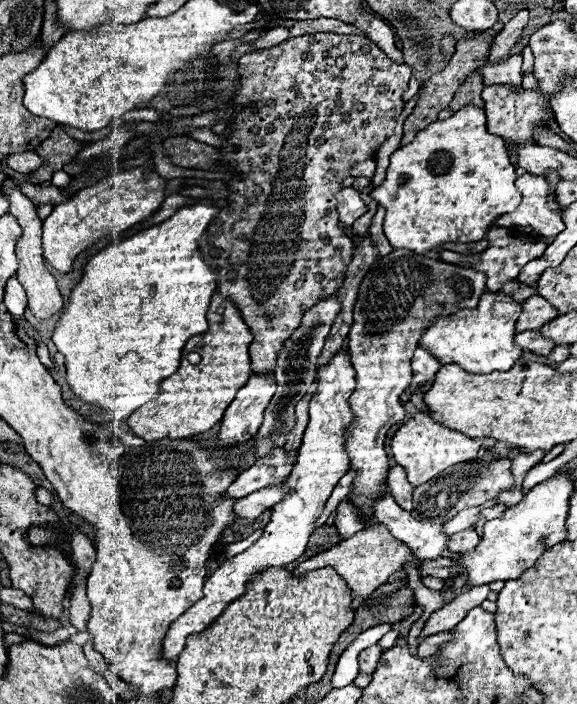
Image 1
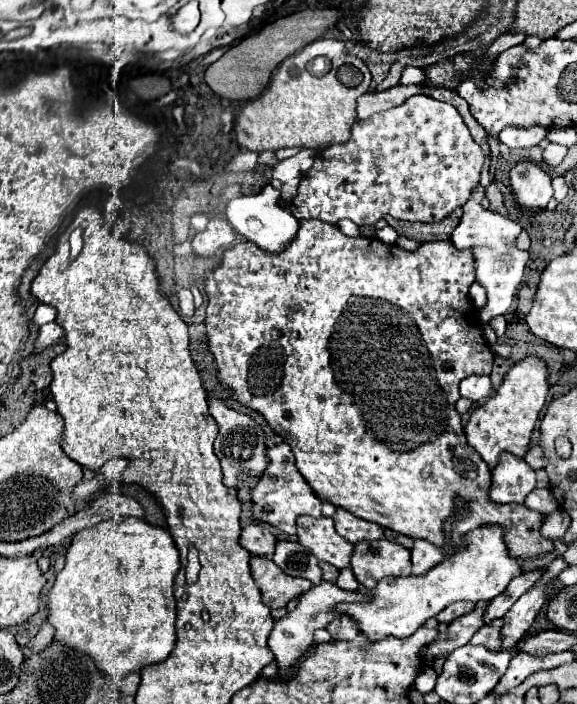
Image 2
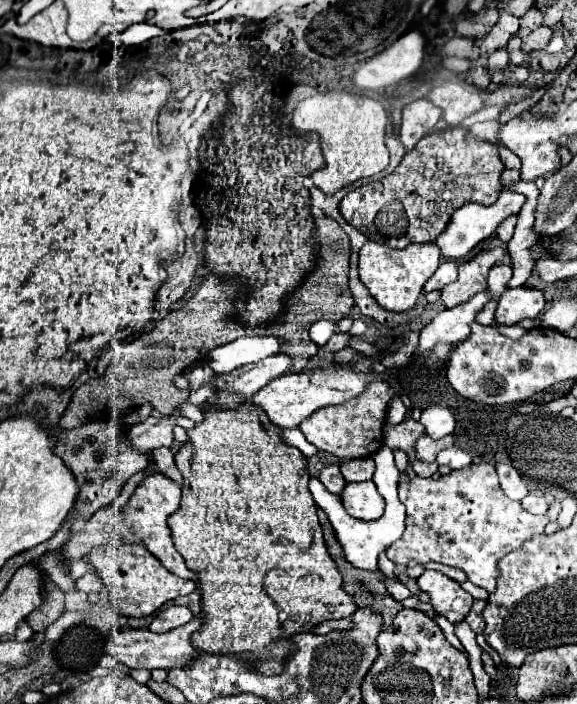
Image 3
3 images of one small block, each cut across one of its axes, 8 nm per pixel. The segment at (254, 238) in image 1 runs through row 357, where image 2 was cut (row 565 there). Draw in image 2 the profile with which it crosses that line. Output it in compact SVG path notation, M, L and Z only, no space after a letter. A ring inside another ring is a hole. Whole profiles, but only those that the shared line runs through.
M252 556L250 570L256 586L262 592L262 602L272 610L284 608L290 600L298 598L312 586L306 578L284 574L270 558L264 556Z

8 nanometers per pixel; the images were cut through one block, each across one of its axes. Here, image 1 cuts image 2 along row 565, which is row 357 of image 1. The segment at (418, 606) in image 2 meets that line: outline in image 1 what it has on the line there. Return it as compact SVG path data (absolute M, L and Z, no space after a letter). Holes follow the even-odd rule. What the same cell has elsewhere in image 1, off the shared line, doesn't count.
M484 294L480 304L476 308L464 308L458 310L450 316L438 318L420 338L420 344L424 348L432 348L436 358L442 364L456 362L460 364L466 372L472 374L490 374L494 370L508 370L512 364L520 358L522 348L514 342L516 334L516 322L510 320L510 316L502 316L500 312L490 312L494 304L498 302L514 302L512 296L508 294Z

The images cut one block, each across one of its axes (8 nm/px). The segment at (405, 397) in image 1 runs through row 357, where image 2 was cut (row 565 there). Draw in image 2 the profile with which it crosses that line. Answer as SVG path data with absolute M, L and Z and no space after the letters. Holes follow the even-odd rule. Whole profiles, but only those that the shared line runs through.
M416 540L412 548L412 574L424 574L432 566L444 560L444 546L436 546L428 540Z

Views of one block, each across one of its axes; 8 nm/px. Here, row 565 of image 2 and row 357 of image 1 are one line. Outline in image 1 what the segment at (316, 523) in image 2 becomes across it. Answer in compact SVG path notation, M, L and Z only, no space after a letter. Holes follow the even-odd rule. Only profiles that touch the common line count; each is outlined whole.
M340 348L328 364L318 366L316 370L316 384L318 390L310 398L310 422L302 438L302 446L298 450L298 460L288 476L288 484L292 484L292 494L288 494L280 504L272 510L270 522L264 526L264 534L242 554L228 558L206 582L204 582L204 596L190 606L180 618L176 618L162 642L162 658L164 660L178 660L178 654L184 650L186 636L194 632L202 632L214 618L224 612L224 608L244 594L246 582L252 574L258 574L270 566L286 566L294 562L298 556L306 552L308 538L314 530L314 522L320 516L326 500L330 498L338 480L348 472L348 456L344 452L344 428L352 422L352 412L348 408L348 396L354 392L354 368L350 366L348 350Z

